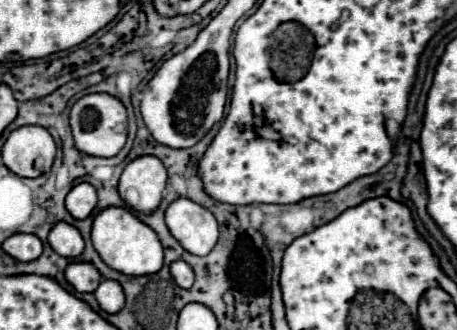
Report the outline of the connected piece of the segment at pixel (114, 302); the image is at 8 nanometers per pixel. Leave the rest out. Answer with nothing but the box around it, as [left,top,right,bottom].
[94,279,124,313]

